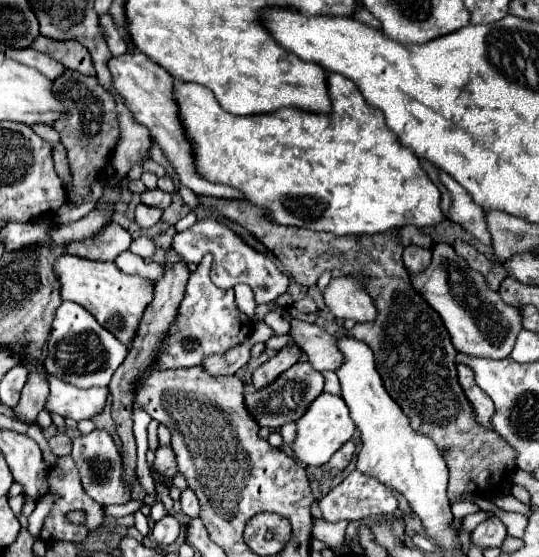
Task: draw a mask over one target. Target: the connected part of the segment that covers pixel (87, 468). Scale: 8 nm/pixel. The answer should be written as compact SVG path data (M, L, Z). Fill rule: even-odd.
M94 429L88 435L78 435L72 441L72 459L80 473L82 489L88 497L92 497L100 505L114 505L114 503L128 503L134 499L132 493L128 493L126 483L122 479L124 467L122 467L122 455L118 451L118 445L114 437L104 429Z

